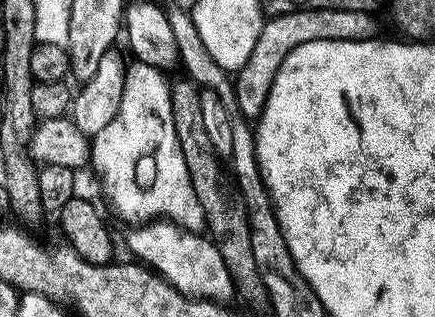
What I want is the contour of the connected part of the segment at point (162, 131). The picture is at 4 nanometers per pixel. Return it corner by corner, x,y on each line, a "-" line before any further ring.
136,64
127,73
124,83
124,95
120,99
120,108
114,120
106,124
95,135
94,150
98,155
108,154
104,158
104,182
108,185
108,194
112,197
112,206
128,222
132,224
148,224
151,218
169,218
177,227
188,232
200,232
205,229
202,204
198,204
198,196
192,187
192,177
184,159
180,141
174,126
172,111
172,92
170,82
161,71

